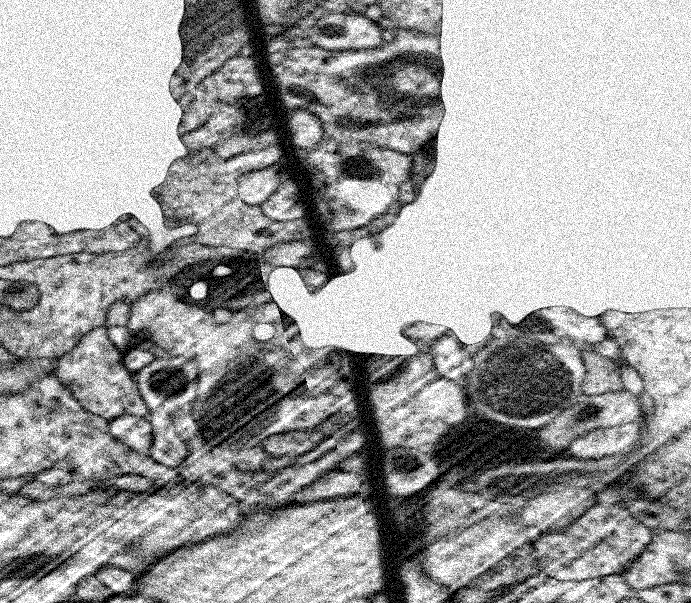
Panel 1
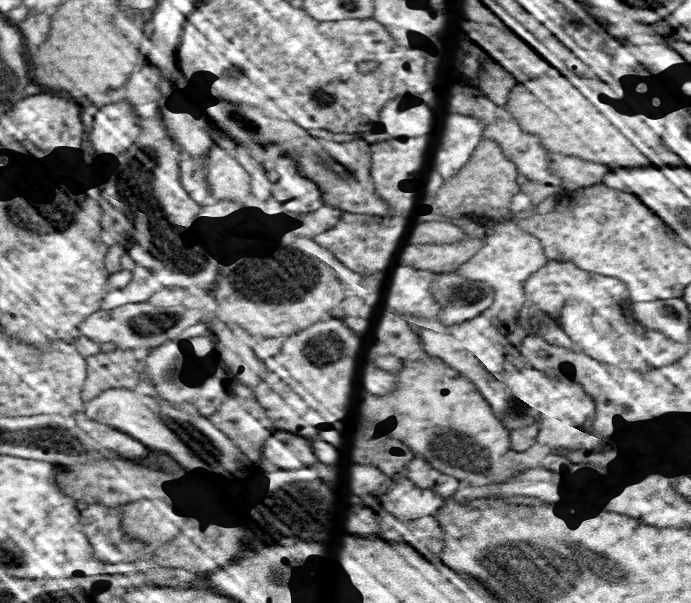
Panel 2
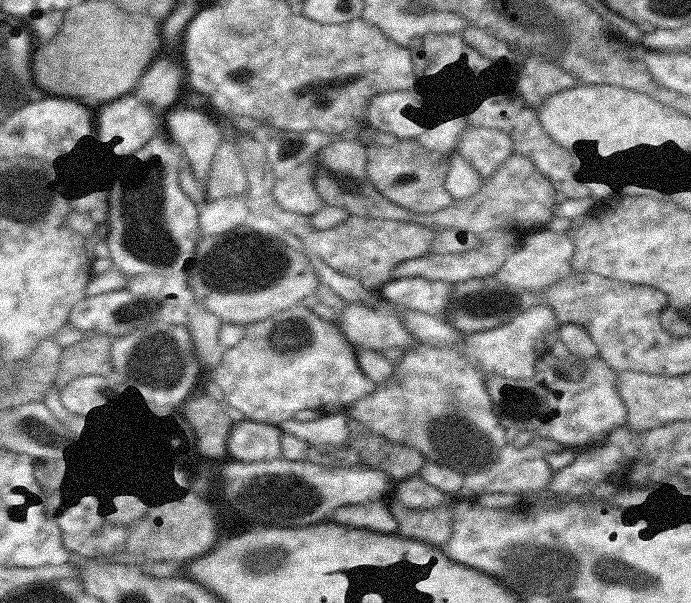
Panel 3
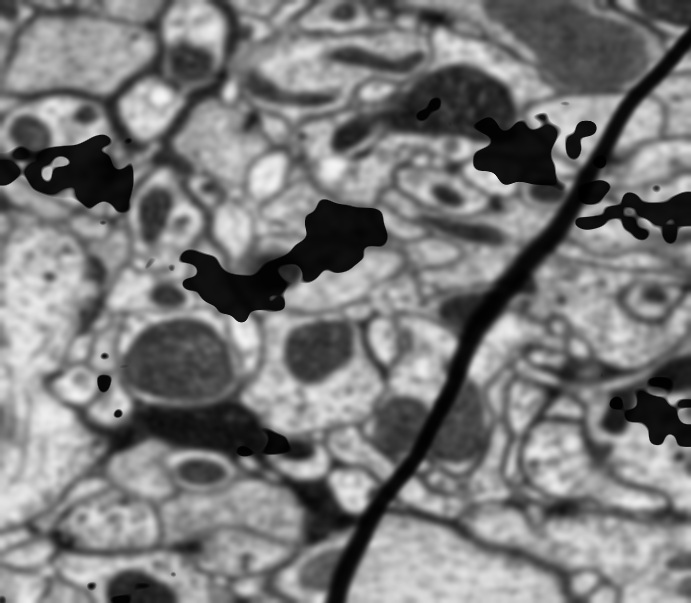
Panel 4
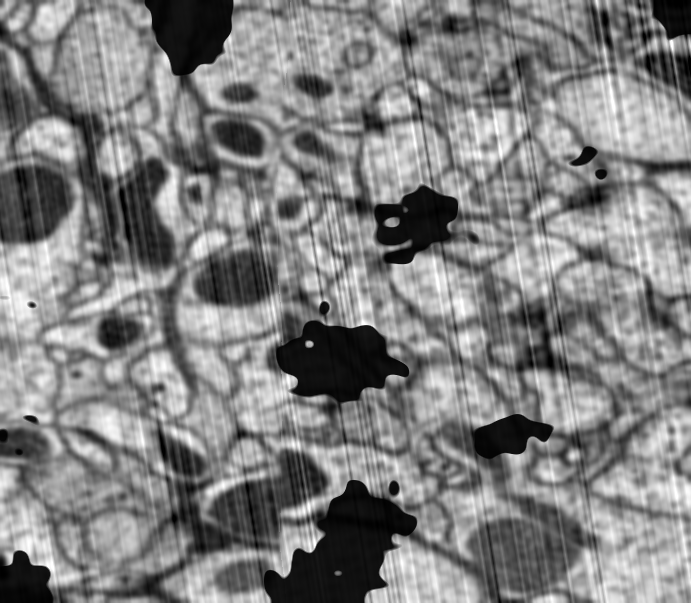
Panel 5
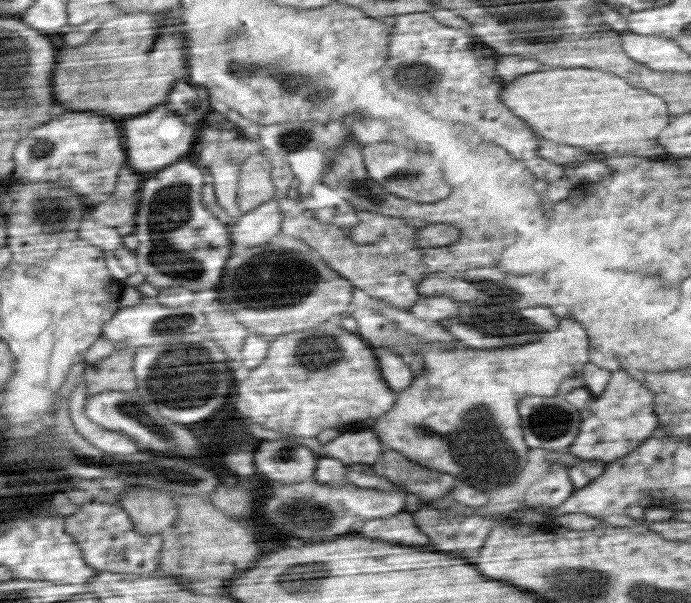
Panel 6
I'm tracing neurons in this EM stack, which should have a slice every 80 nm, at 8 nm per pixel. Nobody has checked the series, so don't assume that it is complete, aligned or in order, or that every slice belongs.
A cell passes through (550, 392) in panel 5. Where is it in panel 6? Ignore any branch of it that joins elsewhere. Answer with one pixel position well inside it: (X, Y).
(613, 425)

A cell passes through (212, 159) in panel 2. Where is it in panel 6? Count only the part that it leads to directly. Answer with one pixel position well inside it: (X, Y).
(256, 187)

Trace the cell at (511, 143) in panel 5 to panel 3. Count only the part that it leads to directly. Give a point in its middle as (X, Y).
(486, 149)

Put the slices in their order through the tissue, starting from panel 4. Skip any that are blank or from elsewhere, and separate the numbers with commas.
4, 1, 6, 3, 2, 5

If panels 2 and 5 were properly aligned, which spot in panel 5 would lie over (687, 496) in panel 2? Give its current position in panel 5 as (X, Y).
(681, 477)

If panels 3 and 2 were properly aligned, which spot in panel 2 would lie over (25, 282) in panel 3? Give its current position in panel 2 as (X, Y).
(47, 290)

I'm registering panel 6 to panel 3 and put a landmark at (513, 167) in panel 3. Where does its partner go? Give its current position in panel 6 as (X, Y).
(485, 153)

